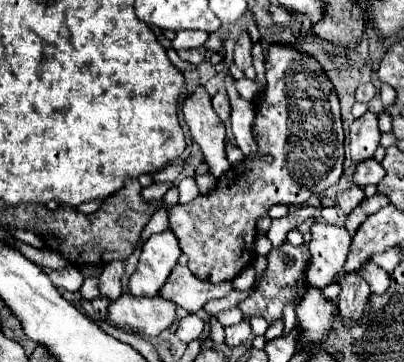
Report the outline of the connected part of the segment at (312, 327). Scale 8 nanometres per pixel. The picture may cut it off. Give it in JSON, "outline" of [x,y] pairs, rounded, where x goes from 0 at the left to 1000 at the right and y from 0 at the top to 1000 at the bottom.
{"outline":[[[762,796],[748,840],[733,856],[733,878],[748,906],[748,950],[757,956],[762,945],[797,945],[802,923],[817,912],[817,884],[822,884],[827,840],[807,829],[787,796]]]}

